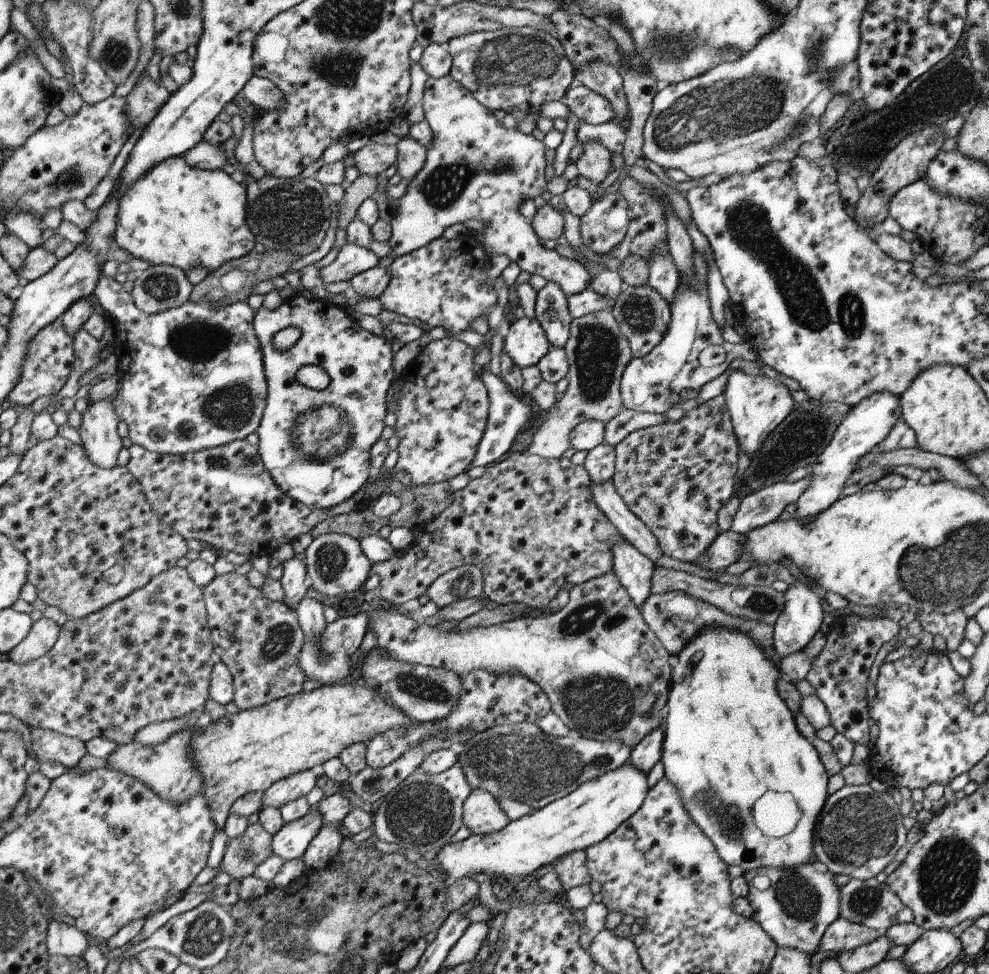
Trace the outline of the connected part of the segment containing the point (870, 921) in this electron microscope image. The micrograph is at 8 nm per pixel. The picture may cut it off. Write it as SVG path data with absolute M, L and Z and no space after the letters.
M876 877L866 880L851 879L839 890L839 913L851 923L866 925L871 929L886 930L896 922L912 923L913 912L906 908L899 900L897 894L889 889L888 884L878 882Z

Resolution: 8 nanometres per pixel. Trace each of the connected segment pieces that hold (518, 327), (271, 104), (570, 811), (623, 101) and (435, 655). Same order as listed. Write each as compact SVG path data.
M519 315L503 333L503 350L521 369L537 365L551 348L538 321Z
M253 75L246 82L241 93L263 111L276 110L285 104L285 96L282 91L271 80L258 75Z
M626 763L619 769L610 771L601 777L581 784L574 792L565 797L548 803L540 810L524 815L519 819L510 821L502 830L495 833L472 833L468 838L458 842L444 845L436 854L430 866L437 869L449 886L456 880L471 877L475 874L494 874L501 876L524 876L529 878L534 870L541 866L548 866L559 858L574 851L585 851L588 847L602 842L611 832L614 832L622 823L626 822L642 806L649 788L646 783L647 775L644 771L634 768Z
M600 61L586 65L575 74L575 84L587 86L603 96L613 109L612 121L622 125L627 119L629 106L623 89L623 78L617 67L605 65Z
M606 573L585 583L574 585L569 590L569 601L566 606L563 606L556 613L544 614L540 617L522 617L512 619L511 621L503 622L502 624L492 625L488 628L471 628L465 631L456 631L452 629L449 632L446 630L438 630L437 627L431 627L426 624L419 624L418 621L401 615L395 610L380 610L380 618L373 620L369 617L369 630L374 630L378 635L378 645L386 649L395 659L409 662L410 664L423 664L427 667L440 667L446 670L455 672L462 677L476 669L491 670L498 673L520 673L533 680L542 690L548 695L551 702L551 710L554 711L560 720L570 728L580 732L583 737L599 741L613 741L614 739L622 741L626 746L634 748L648 733L662 727L664 716L666 716L666 704L670 692L671 672L672 669L668 663L670 658L669 652L664 648L664 645L658 640L658 637L650 630L646 624L639 608L632 602L628 591L622 586L620 579L616 573Z

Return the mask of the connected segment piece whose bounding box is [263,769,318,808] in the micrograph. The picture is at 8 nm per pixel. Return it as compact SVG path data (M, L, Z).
M308 769L277 780L272 787L263 792L263 807L280 808L287 802L305 797L316 787L317 777L317 769Z

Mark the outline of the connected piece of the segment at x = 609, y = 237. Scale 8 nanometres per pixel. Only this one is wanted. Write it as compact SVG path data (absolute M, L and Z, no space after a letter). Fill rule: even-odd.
M618 191L604 194L603 198L593 201L590 210L584 216L581 216L582 244L601 256L611 253L617 247L617 244L624 240L630 222L628 209L624 197Z

